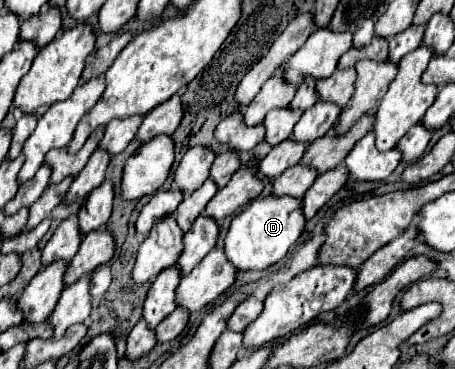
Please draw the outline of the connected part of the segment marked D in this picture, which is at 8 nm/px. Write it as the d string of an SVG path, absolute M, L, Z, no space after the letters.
M265 197L255 199L247 209L233 217L231 227L225 235L225 257L237 271L267 269L281 261L289 247L299 239L305 227L305 217L301 213L301 199L293 197Z

